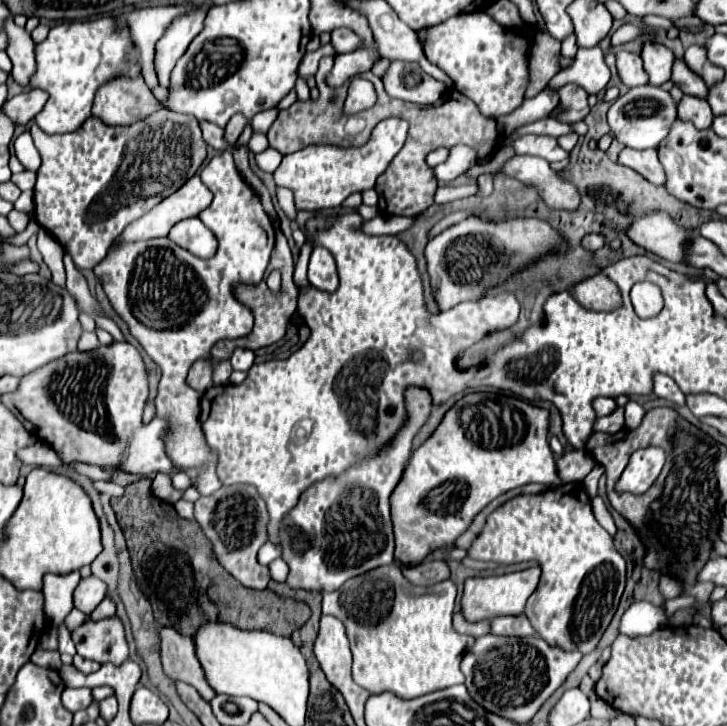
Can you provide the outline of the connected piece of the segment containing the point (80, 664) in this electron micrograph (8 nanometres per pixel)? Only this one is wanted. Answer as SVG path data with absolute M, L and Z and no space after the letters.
M74 656L74 666L80 670L80 672L84 672L84 674L90 674L90 672L96 672L98 668L100 668L100 664L98 662L92 662L92 660L86 660L86 658L82 658L82 656Z

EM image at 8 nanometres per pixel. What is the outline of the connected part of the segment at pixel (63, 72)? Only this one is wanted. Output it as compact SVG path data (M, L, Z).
M100 18L92 22L64 22L50 30L48 38L36 44L36 72L30 78L30 88L42 88L50 94L44 110L36 116L36 124L48 134L66 134L80 128L80 124L90 116L92 100L96 88L118 74L138 76L140 68L136 64L128 66L124 62L126 54L138 58L138 50L130 42L128 32L114 32L112 18Z

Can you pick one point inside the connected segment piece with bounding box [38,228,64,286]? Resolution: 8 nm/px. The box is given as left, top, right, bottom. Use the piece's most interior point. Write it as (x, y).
(51, 251)

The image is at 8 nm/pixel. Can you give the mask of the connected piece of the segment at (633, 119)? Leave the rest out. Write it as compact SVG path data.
M638 86L630 88L624 96L618 96L614 104L608 108L608 126L612 136L630 148L644 150L644 148L656 148L660 140L666 138L666 132L670 124L676 120L676 104L670 98L670 94L656 86Z

